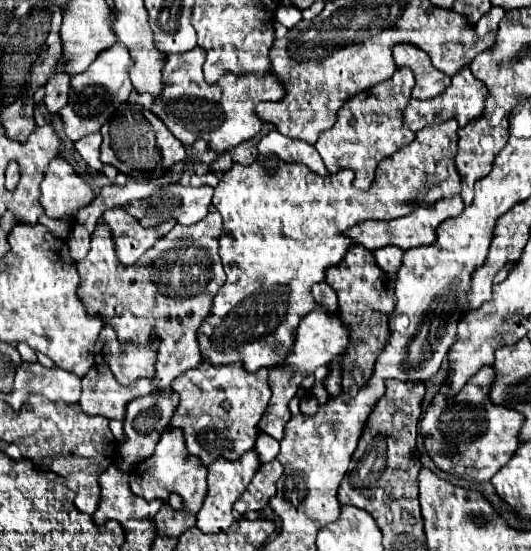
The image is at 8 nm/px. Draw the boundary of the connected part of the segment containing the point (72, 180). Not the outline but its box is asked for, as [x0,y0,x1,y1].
[41,160,93,218]

